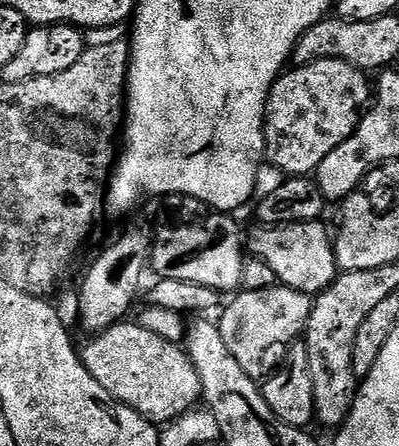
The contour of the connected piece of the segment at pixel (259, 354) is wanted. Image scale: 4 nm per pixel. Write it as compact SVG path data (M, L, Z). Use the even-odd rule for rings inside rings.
M278 283L263 291L238 292L230 301L233 302L226 307L225 314L219 320L223 343L227 343L227 351L235 355L239 367L247 371L249 378L260 382L267 373L267 369L264 369L265 356L280 345L292 346L304 334L314 298Z

